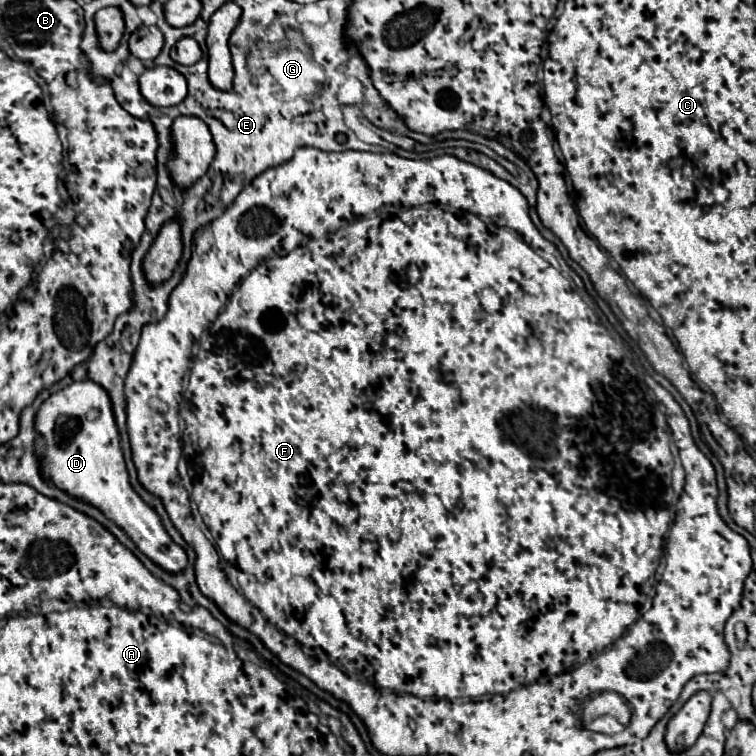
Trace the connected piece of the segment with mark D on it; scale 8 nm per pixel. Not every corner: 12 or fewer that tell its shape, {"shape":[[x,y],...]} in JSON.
{"shape":[[76,381],[36,415],[42,475],[164,571],[186,567],[128,481],[110,393]]}

